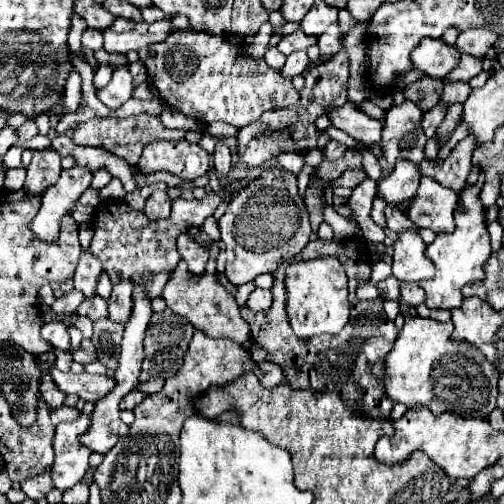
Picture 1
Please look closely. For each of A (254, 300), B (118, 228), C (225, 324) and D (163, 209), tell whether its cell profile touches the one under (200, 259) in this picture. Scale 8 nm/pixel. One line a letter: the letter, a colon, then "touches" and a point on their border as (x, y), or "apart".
A: apart
B: touches (176, 245)
C: touches (205, 267)
D: apart

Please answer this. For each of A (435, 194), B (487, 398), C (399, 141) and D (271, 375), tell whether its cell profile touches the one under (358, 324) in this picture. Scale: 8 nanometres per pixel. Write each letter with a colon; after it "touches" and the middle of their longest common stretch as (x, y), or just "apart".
A: apart
B: touches (383, 370)
C: apart
D: touches (280, 367)

